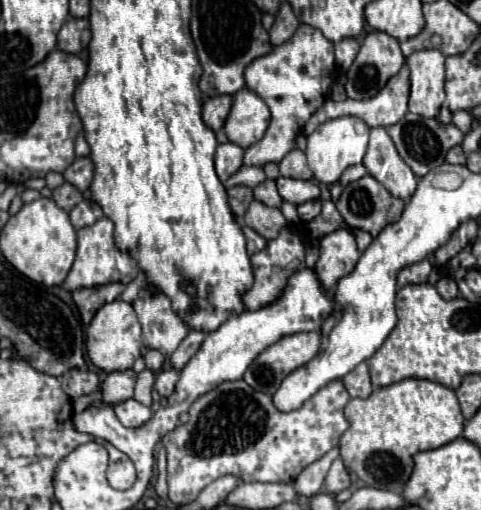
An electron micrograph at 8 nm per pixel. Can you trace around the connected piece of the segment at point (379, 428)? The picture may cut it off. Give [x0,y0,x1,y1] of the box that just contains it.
[340,378,464,492]

